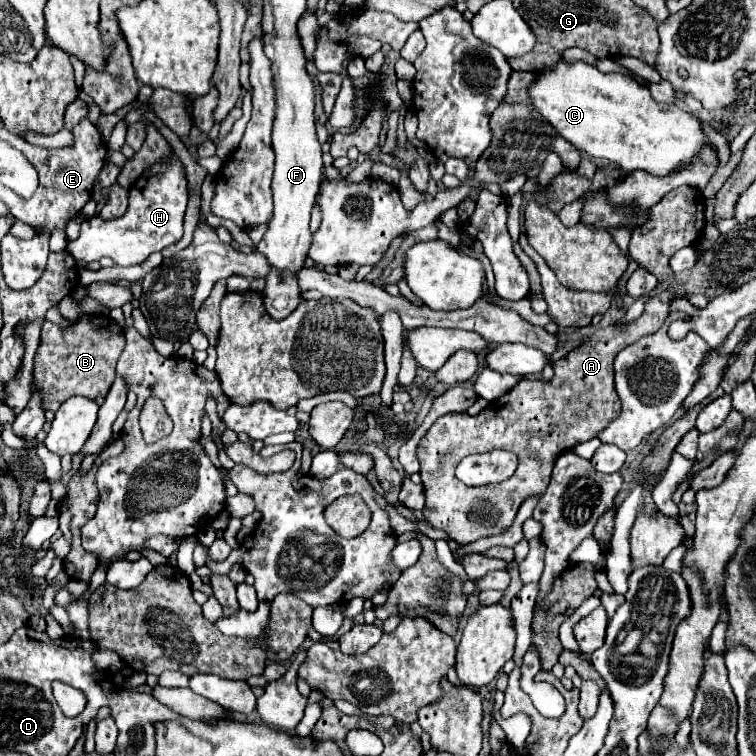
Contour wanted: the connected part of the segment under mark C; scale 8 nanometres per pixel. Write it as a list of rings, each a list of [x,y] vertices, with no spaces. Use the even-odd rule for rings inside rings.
[[[559,62],[555,70],[541,72],[529,86],[537,112],[581,152],[617,164],[625,172],[645,170],[653,176],[669,176],[693,164],[703,146],[717,152],[705,136],[703,122],[681,104],[661,104],[637,80],[623,74],[603,74],[585,62]]]

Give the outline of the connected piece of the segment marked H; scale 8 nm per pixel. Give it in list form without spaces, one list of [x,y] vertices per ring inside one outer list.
[[[177,156],[171,162],[161,162],[147,168],[141,178],[133,184],[127,212],[115,220],[103,220],[101,216],[85,218],[81,224],[81,236],[67,244],[69,254],[79,262],[99,260],[103,256],[111,258],[117,266],[141,264],[149,254],[163,250],[183,236],[183,216],[187,208],[189,192],[183,164]]]

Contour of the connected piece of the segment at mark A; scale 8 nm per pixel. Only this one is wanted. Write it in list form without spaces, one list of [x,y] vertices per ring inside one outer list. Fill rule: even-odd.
[[[679,284],[677,286],[667,286],[655,298],[649,298],[645,302],[645,312],[637,320],[627,322],[627,324],[615,322],[611,326],[599,328],[585,344],[581,344],[577,350],[569,352],[567,358],[553,364],[555,376],[549,382],[541,382],[537,378],[523,378],[515,388],[505,392],[501,398],[493,400],[477,416],[469,416],[467,412],[455,412],[455,414],[441,416],[429,428],[429,432],[421,438],[421,442],[417,446],[417,460],[421,464],[419,474],[421,474],[421,480],[423,480],[423,488],[425,488],[425,508],[423,508],[425,520],[433,528],[445,530],[451,536],[451,540],[455,540],[457,544],[463,544],[463,546],[471,544],[479,538],[503,534],[513,524],[519,506],[527,498],[541,496],[543,490],[547,490],[551,470],[553,470],[553,464],[555,464],[557,456],[571,450],[579,442],[587,442],[587,440],[599,436],[599,432],[611,420],[615,420],[619,416],[619,396],[617,396],[615,384],[613,384],[613,358],[617,356],[617,352],[621,348],[637,342],[639,338],[643,338],[647,334],[657,332],[663,326],[665,318],[669,316],[669,304],[677,298],[683,298],[683,296],[685,296],[683,286],[679,286]],[[495,448],[511,450],[519,456],[519,466],[517,466],[515,474],[509,480],[505,480],[501,484],[485,484],[485,486],[471,488],[471,486],[465,486],[463,482],[459,482],[455,478],[455,468],[465,456],[491,452]]]

